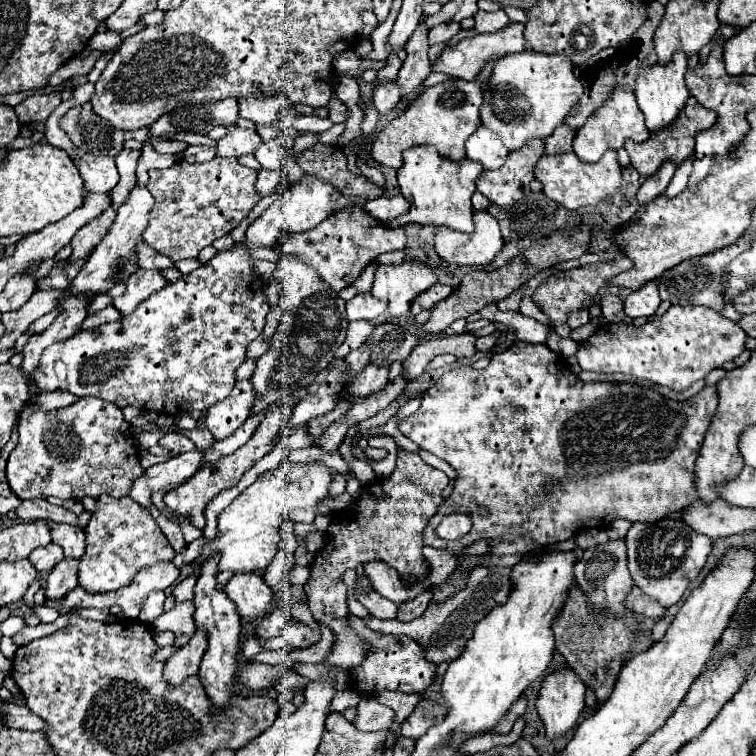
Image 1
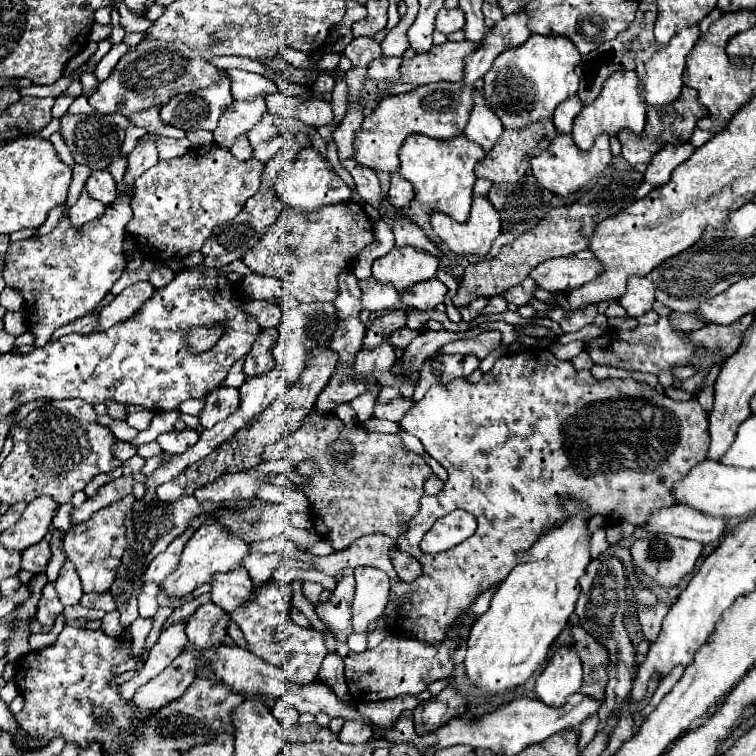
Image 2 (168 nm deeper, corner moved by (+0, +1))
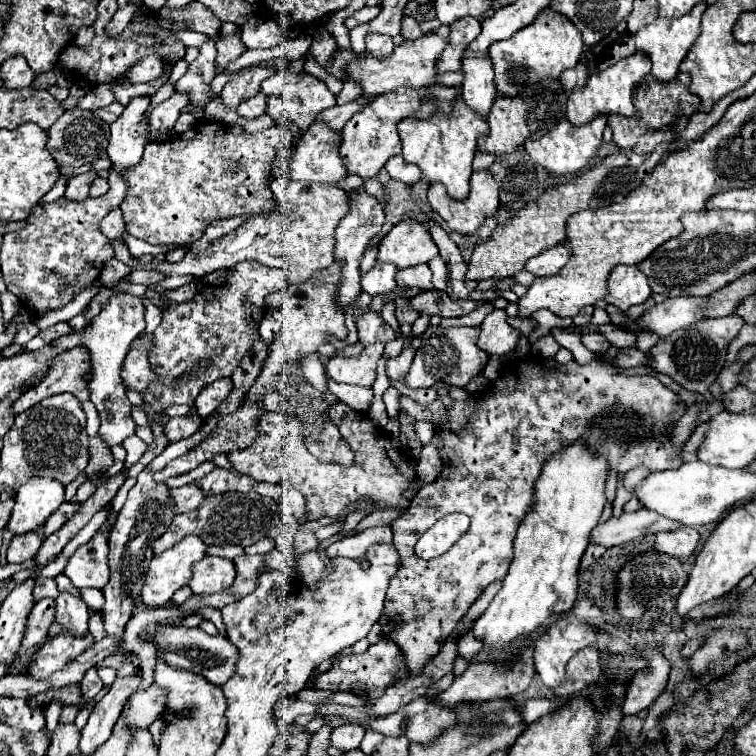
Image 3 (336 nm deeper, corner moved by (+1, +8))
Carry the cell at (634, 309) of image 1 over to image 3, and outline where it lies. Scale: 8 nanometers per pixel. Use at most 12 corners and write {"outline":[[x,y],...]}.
{"outline":[[617,266],[605,300],[621,310],[651,298],[637,266]]}

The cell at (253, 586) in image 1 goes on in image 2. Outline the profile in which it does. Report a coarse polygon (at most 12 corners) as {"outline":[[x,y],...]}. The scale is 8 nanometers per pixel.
{"outline":[[244,567],[214,575],[210,601],[228,613],[252,595]]}

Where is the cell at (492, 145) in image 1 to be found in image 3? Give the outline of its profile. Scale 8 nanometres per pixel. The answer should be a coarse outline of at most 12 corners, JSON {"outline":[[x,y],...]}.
{"outline":[[463,54],[463,102],[489,116],[497,90],[487,54]]}

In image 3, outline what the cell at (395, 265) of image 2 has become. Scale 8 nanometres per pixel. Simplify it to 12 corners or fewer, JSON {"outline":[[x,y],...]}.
{"outline":[[401,220],[381,240],[377,260],[403,270],[439,250],[423,224]]}

